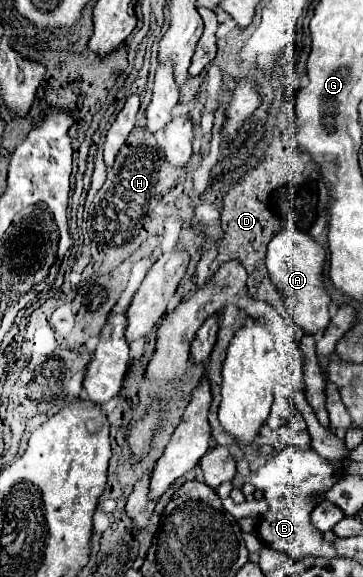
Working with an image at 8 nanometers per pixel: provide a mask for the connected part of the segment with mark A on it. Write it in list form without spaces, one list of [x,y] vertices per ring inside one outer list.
[[[293,208],[287,212],[287,218],[281,222],[281,232],[269,242],[267,246],[267,270],[273,286],[283,296],[285,306],[293,314],[295,324],[305,336],[315,336],[317,332],[325,330],[329,324],[329,296],[323,284],[323,264],[325,264],[325,250],[319,246],[308,233],[300,230]]]

